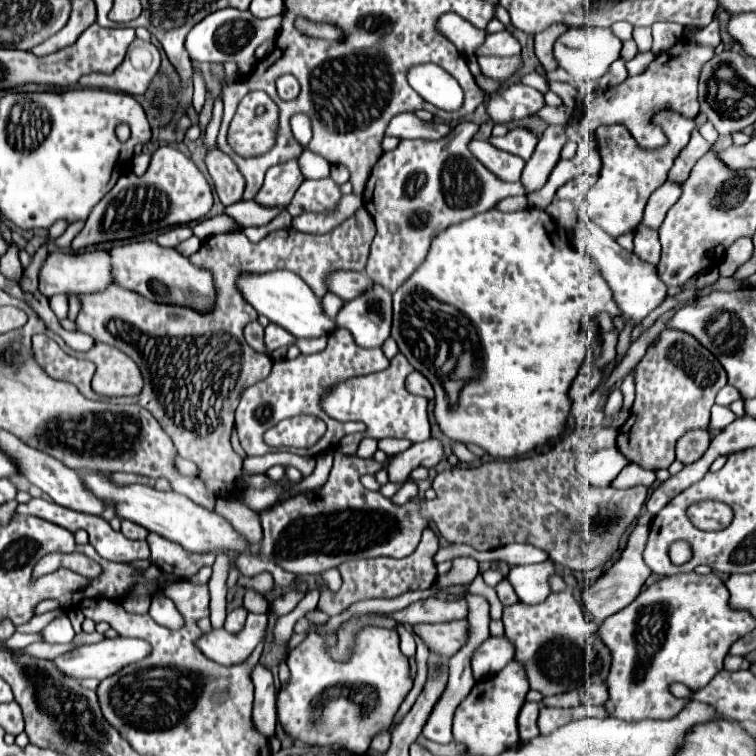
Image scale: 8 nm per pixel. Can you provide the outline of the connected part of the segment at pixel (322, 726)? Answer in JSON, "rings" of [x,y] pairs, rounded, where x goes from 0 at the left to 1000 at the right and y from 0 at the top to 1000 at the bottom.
{"rings":[[[484,827],[468,840],[468,851],[463,856],[463,880],[468,885],[455,885],[450,882],[447,874],[439,872],[434,861],[434,851],[426,840],[410,837],[394,856],[389,856],[378,872],[381,885],[386,890],[386,898],[378,909],[370,911],[365,922],[368,933],[368,951],[381,972],[389,978],[397,978],[410,985],[439,985],[450,983],[455,985],[463,996],[484,996],[492,975],[503,970],[505,964],[519,959],[519,951],[545,911],[545,898],[540,896],[540,872],[529,861],[529,843],[524,832],[508,832],[508,829],[495,829]]]}

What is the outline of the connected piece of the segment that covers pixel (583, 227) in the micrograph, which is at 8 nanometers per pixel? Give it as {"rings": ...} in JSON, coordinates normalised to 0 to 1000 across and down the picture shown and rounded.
{"rings":[[[770,287],[765,292],[765,298],[759,303],[759,316],[762,316],[762,324],[767,329],[772,329],[775,335],[780,335],[788,343],[796,366],[802,369],[802,374],[807,377],[807,382],[812,388],[812,398],[815,398],[817,409],[823,411],[825,425],[836,427],[836,433],[844,433],[881,396],[884,380],[878,377],[878,372],[873,372],[873,364],[868,361],[868,353],[849,345],[839,335],[823,329],[804,308],[799,308],[778,287]]]}

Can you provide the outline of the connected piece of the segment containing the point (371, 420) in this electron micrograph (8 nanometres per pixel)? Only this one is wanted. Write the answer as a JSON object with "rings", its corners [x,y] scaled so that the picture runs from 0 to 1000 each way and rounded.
{"rings":[[[526,467],[519,478],[516,485],[500,493],[489,493],[481,499],[468,499],[455,507],[450,507],[426,533],[429,544],[439,554],[450,557],[479,557],[484,562],[481,573],[466,573],[460,581],[452,581],[447,589],[447,597],[455,602],[466,602],[474,591],[474,586],[484,578],[489,581],[511,581],[511,578],[524,578],[524,581],[540,581],[542,586],[563,583],[571,578],[569,570],[569,557],[566,557],[566,530],[556,522],[540,520],[537,515],[537,499],[545,493],[545,483],[540,475]]]}

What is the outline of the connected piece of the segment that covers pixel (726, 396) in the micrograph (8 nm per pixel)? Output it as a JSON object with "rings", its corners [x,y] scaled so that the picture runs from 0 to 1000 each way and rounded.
{"rings":[[[960,509],[960,512],[952,515],[952,520],[947,525],[947,533],[950,536],[968,536],[976,528],[979,528],[979,517],[974,512],[968,512],[968,509]]]}

